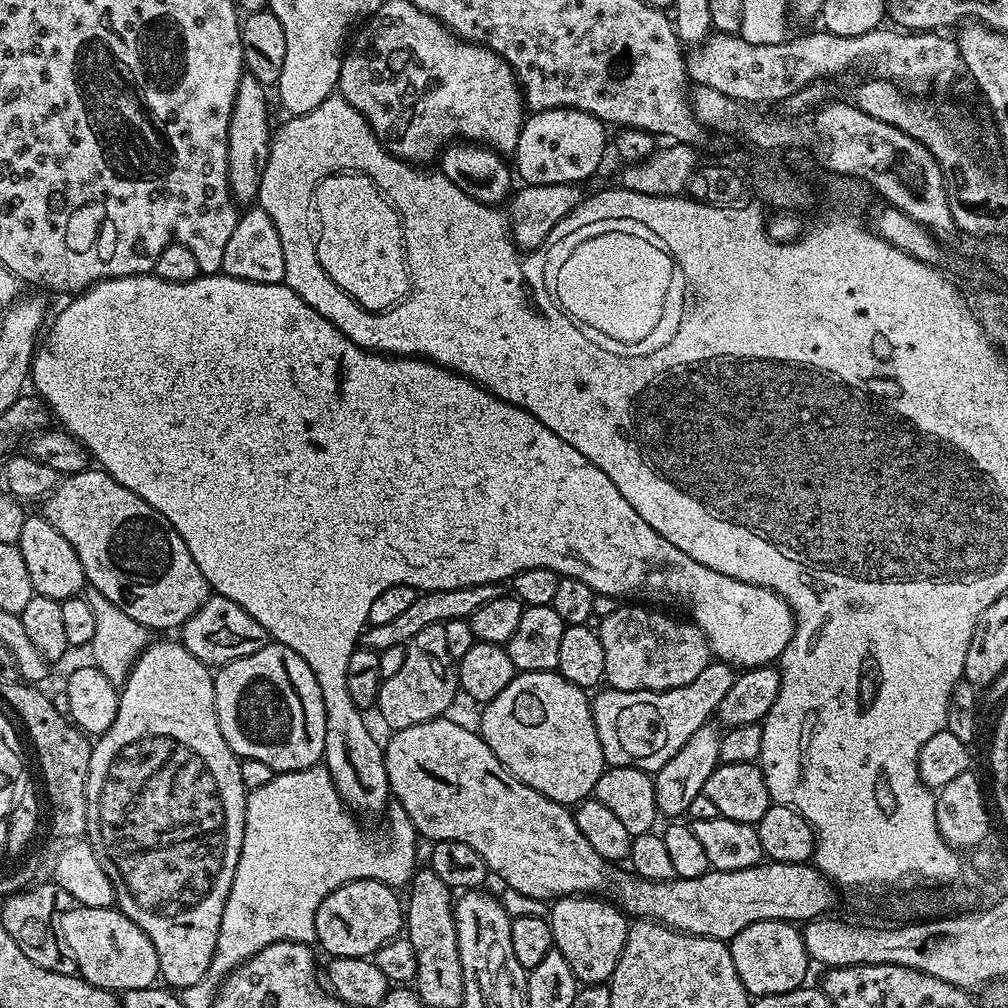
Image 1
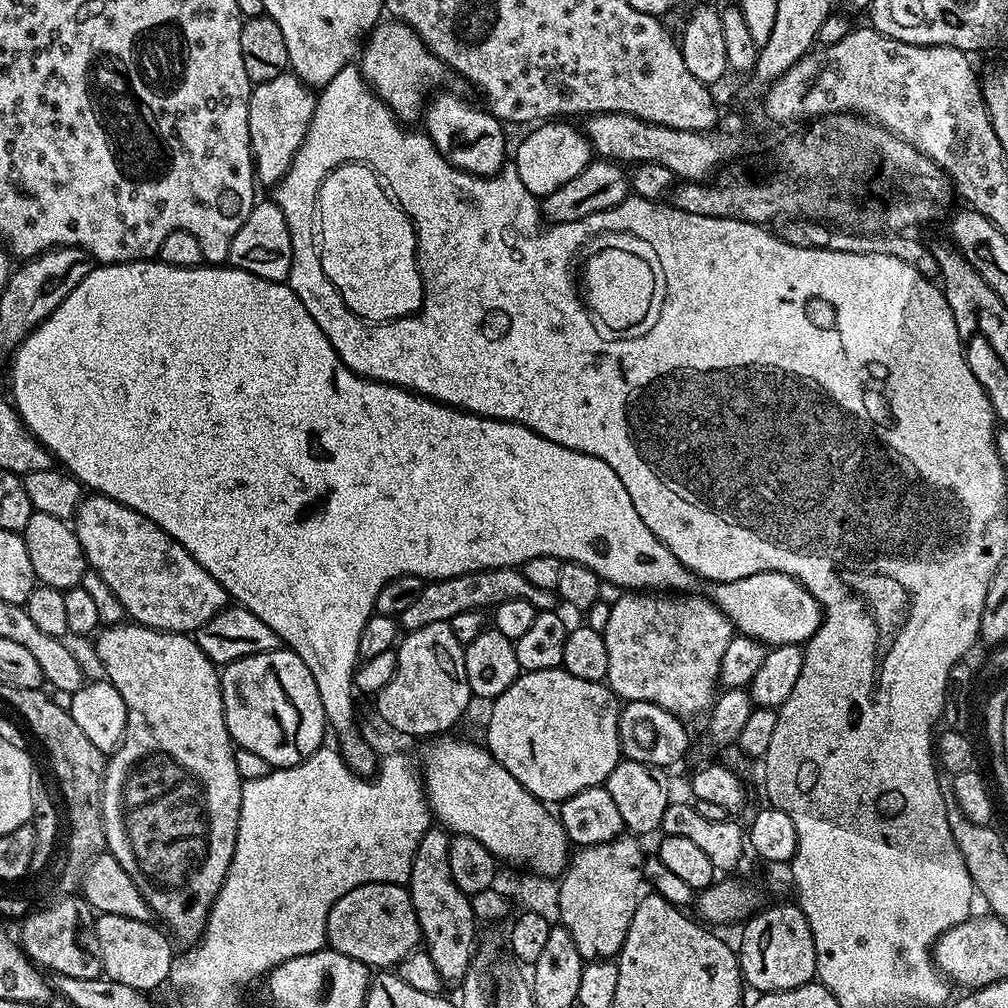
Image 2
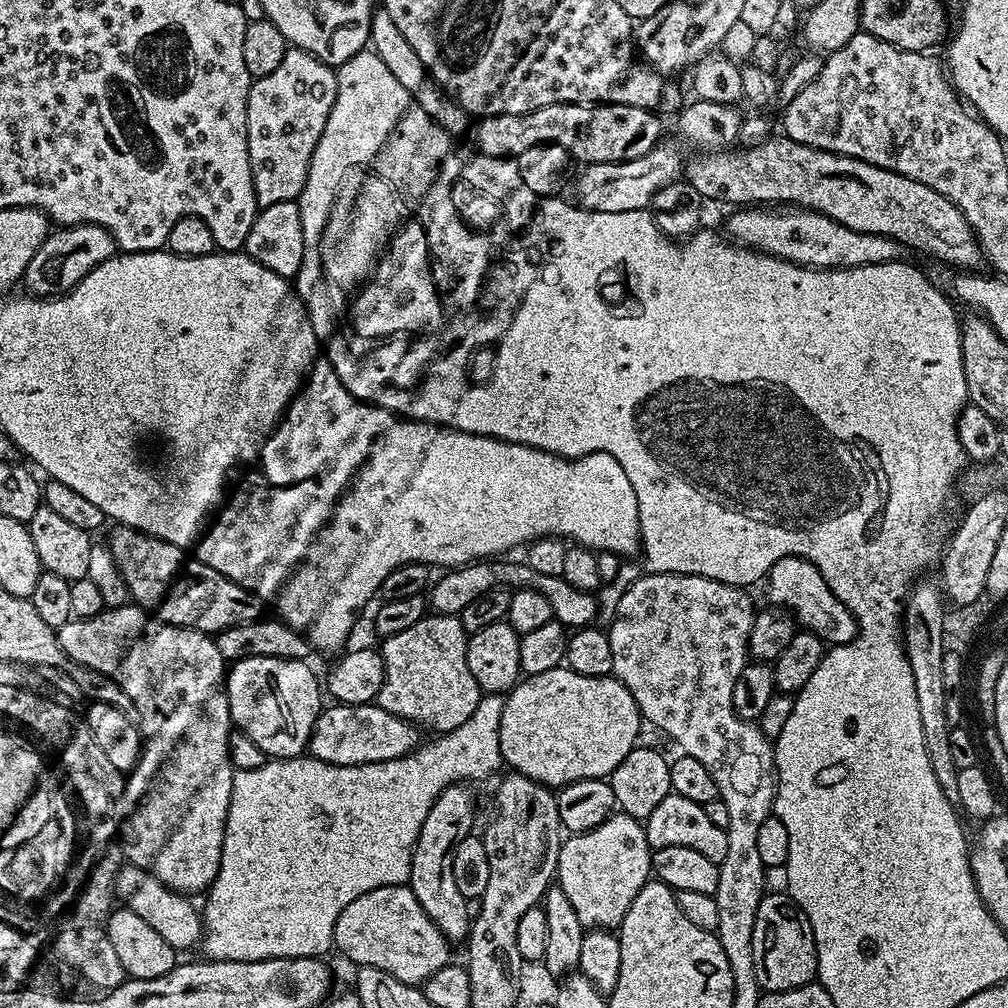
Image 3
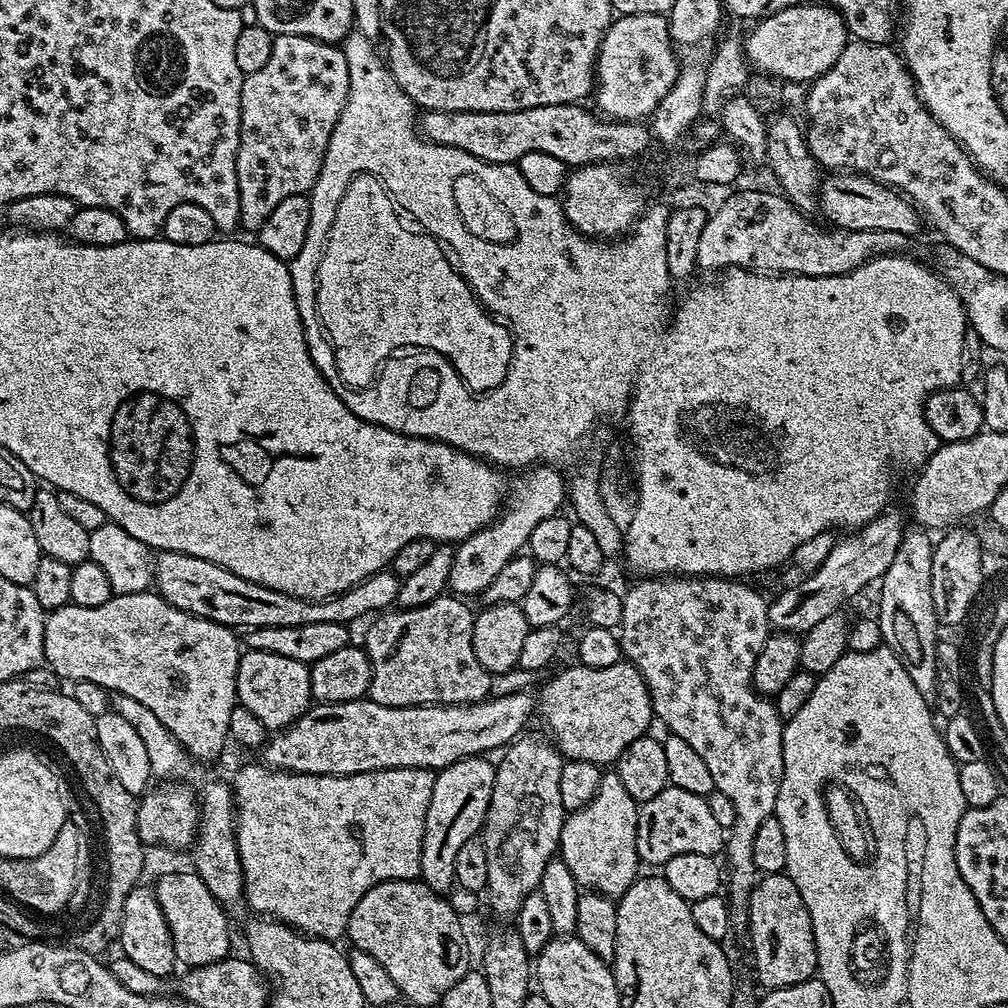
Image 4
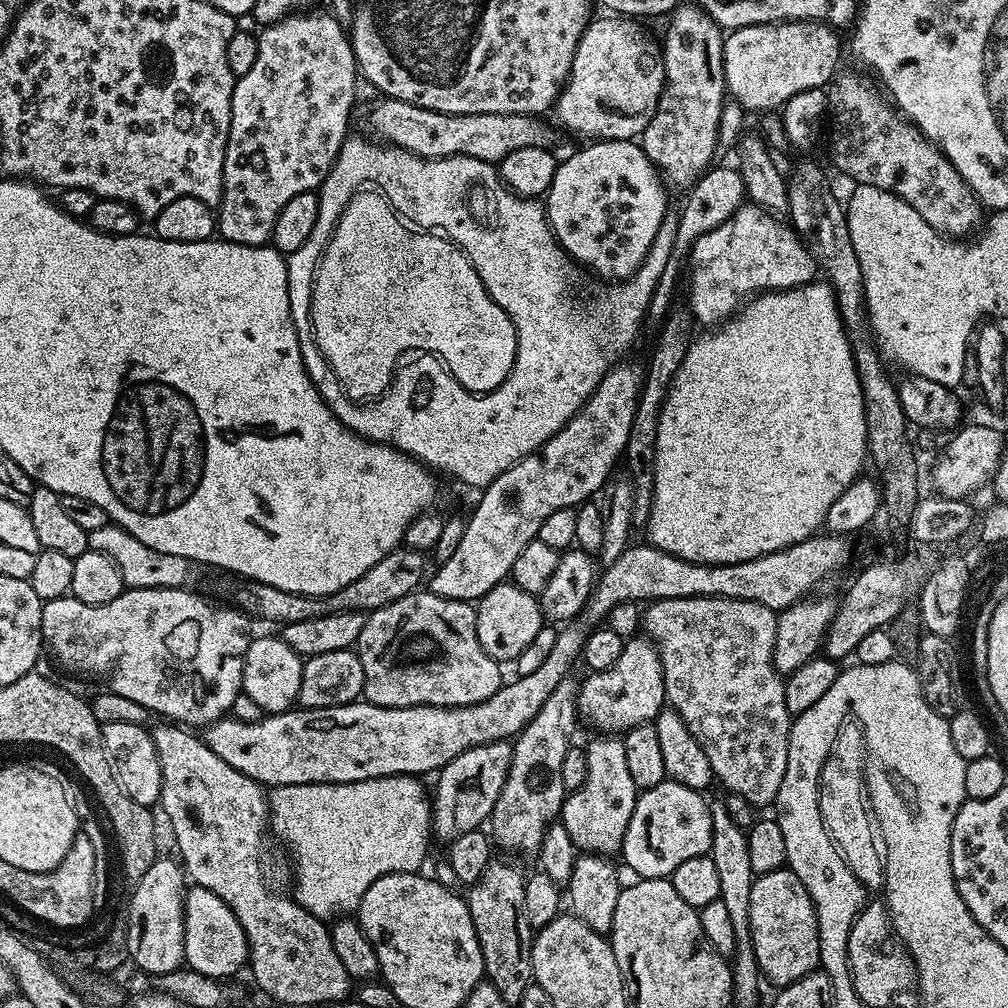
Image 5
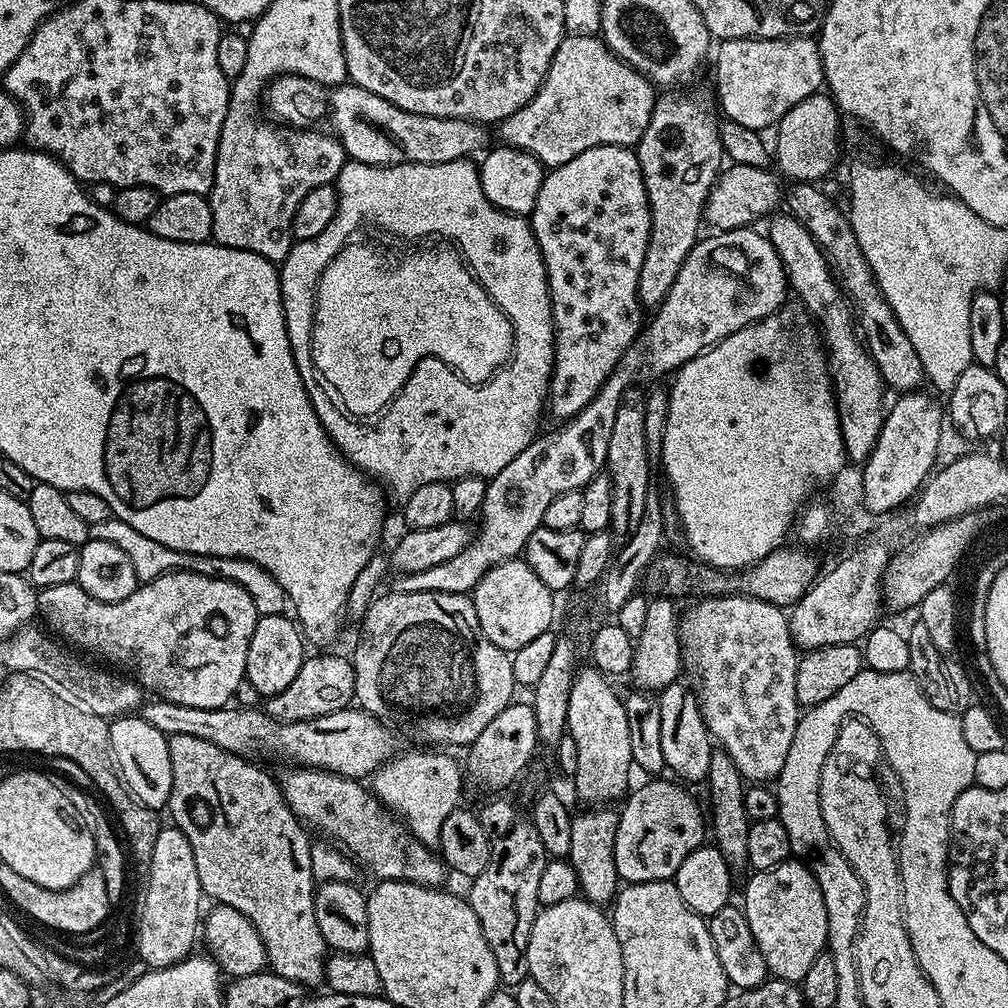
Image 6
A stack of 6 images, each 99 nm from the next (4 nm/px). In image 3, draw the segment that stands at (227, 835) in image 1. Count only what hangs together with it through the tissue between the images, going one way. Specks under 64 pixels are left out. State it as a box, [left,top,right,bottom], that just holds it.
[56,602,234,894]

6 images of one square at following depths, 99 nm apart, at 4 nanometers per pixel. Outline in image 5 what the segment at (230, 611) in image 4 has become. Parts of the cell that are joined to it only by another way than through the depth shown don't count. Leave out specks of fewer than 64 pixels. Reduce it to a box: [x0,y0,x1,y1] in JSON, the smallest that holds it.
[231,547,425,626]

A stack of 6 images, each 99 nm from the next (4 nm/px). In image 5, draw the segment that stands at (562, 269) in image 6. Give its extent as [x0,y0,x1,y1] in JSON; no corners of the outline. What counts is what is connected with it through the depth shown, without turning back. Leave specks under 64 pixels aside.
[546,140,669,282]

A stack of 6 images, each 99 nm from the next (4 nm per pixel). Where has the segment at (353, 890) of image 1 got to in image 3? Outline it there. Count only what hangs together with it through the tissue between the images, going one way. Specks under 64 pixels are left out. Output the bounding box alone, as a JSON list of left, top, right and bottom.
[334,884,453,985]

